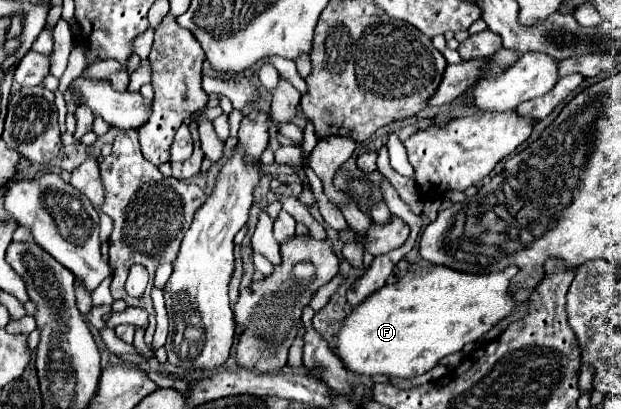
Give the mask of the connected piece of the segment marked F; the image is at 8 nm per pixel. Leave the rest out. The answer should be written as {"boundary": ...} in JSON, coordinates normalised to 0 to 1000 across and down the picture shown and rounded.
{"boundary":[[[692,648],[683,658],[657,663],[654,677],[638,692],[625,692],[596,726],[589,726],[567,765],[554,780],[544,829],[541,829],[541,868],[551,892],[586,922],[622,917],[634,927],[663,927],[686,907],[692,907],[712,873],[738,863],[750,839],[770,834],[783,809],[789,809],[805,780],[818,775],[828,731],[821,721],[821,682],[834,667],[834,658],[818,653],[808,667],[795,672],[754,672],[738,667],[731,658]]]}

